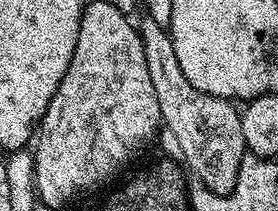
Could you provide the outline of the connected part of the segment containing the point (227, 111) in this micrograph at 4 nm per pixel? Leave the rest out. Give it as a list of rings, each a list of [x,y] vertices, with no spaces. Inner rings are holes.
[[[143,16],[141,20],[144,59],[148,59],[148,75],[152,79],[152,88],[156,90],[156,103],[160,103],[165,132],[167,129],[174,136],[185,168],[198,176],[195,177],[197,184],[216,195],[231,193],[234,181],[240,175],[242,160],[248,155],[239,106],[233,101],[225,101],[223,97],[208,95],[192,87],[184,71],[180,71],[180,59],[176,59],[169,32],[151,17]]]

